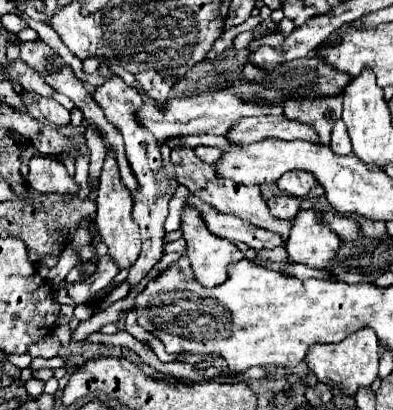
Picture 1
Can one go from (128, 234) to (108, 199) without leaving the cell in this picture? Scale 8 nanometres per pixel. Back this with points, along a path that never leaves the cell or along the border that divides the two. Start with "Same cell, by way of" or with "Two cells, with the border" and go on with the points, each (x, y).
Same cell, by way of (125, 214)

